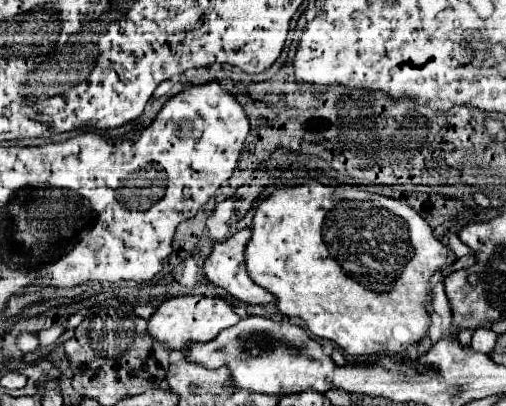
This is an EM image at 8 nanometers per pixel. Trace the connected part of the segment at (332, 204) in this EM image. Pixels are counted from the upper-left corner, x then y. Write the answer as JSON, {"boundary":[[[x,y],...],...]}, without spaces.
{"boundary":[[[312,181],[312,183],[300,185],[300,187],[286,187],[286,189],[278,187],[276,193],[270,199],[266,199],[266,201],[262,201],[258,205],[256,215],[254,215],[254,227],[252,227],[252,231],[250,229],[242,229],[236,235],[232,235],[228,241],[214,245],[210,257],[204,263],[204,271],[206,271],[206,277],[208,277],[210,283],[222,287],[224,291],[228,291],[228,295],[232,295],[238,301],[252,303],[252,305],[262,305],[262,303],[274,303],[276,301],[276,307],[278,307],[278,311],[282,315],[302,319],[304,325],[306,325],[306,329],[314,337],[332,339],[348,355],[376,355],[376,349],[380,349],[380,353],[396,353],[398,355],[398,353],[406,353],[406,347],[408,345],[420,343],[428,335],[430,317],[428,317],[426,305],[432,301],[430,279],[432,279],[432,275],[436,271],[440,271],[442,267],[452,265],[452,263],[454,263],[454,253],[448,251],[448,247],[442,245],[434,237],[430,225],[408,203],[398,201],[398,199],[390,199],[390,197],[384,197],[384,195],[368,193],[368,191],[358,189],[358,187],[328,187],[328,185],[320,185],[320,183]]]}

